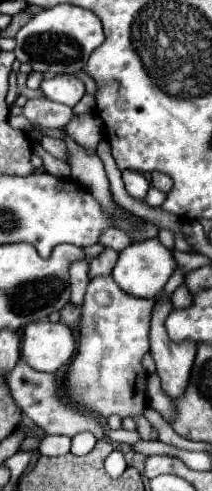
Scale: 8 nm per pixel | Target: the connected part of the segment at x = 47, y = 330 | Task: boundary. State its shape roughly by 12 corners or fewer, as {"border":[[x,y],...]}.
{"border":[[29,323],[21,359],[55,373],[75,353],[63,323]]}

